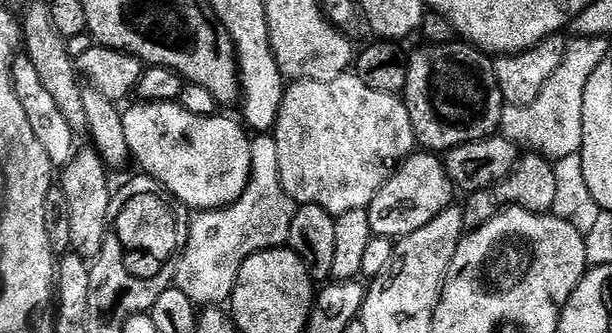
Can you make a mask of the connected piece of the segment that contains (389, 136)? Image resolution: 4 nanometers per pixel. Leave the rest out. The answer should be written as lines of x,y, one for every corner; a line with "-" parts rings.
297,81
291,82
282,95
282,104
279,105
278,117
274,122
272,134
276,141
276,157
280,157
280,181
284,185
284,193
293,199
295,204
311,203
320,205
328,214
335,217
348,213
352,209
360,209
360,204
370,203
376,193
390,180
390,176
398,170
402,160
409,159
416,147
412,117
408,117
405,102
397,95
376,93
376,89
366,91
366,129
354,135
344,135
342,139
332,139
330,143
318,141
316,135
302,137
302,101
308,105
308,93
304,97
304,87

